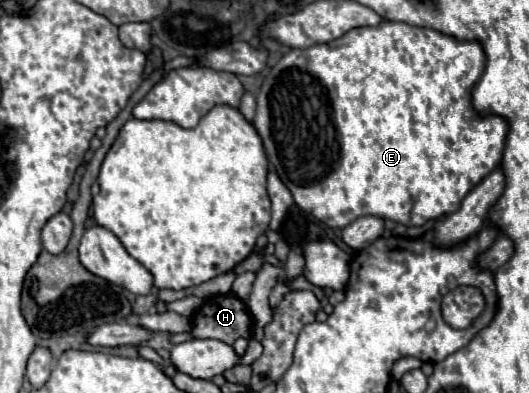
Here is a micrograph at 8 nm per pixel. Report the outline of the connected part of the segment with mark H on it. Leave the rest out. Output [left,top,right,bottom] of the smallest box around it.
[190,293,252,345]

